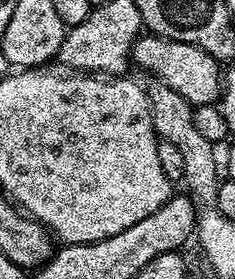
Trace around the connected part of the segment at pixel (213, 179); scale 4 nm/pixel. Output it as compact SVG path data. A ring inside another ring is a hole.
M153 83L153 88L147 89L148 100L152 103L152 125L156 131L157 137L166 142L174 142L178 146L178 154L182 154L184 163L183 183L188 183L187 191L193 197L211 201L216 194L216 185L218 175L218 160L216 164L216 151L212 143L206 138L202 138L202 133L198 126L194 126L194 114L192 113L193 105L189 104L182 94L170 90L162 83Z

